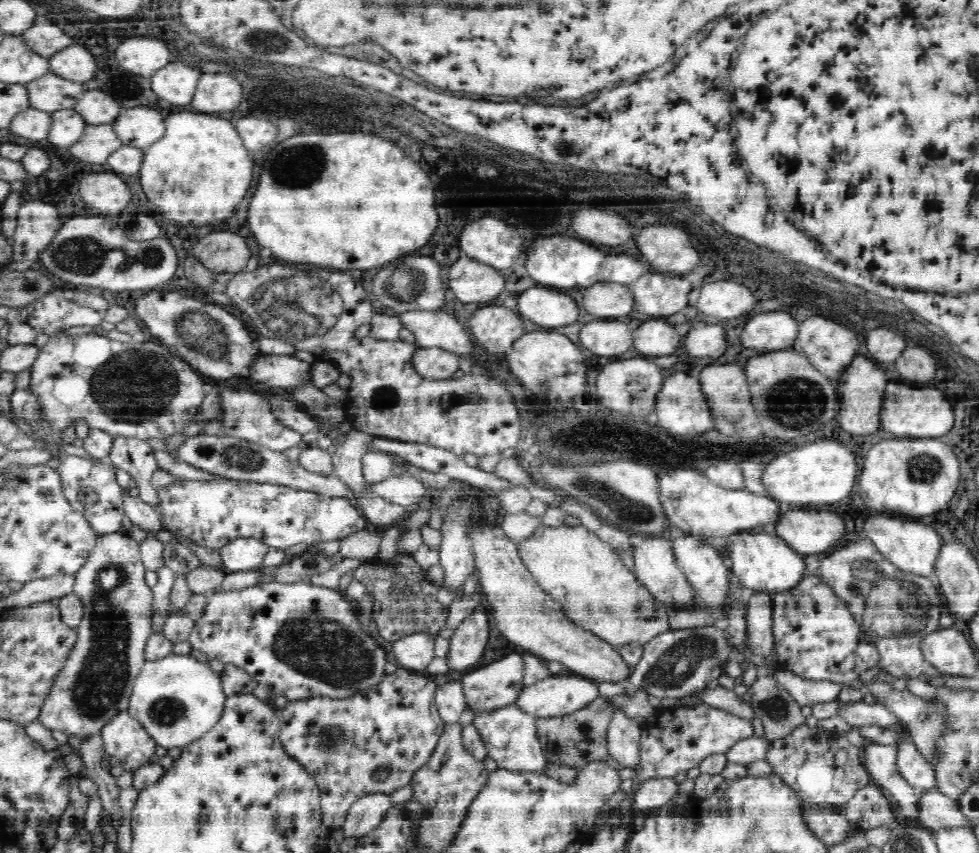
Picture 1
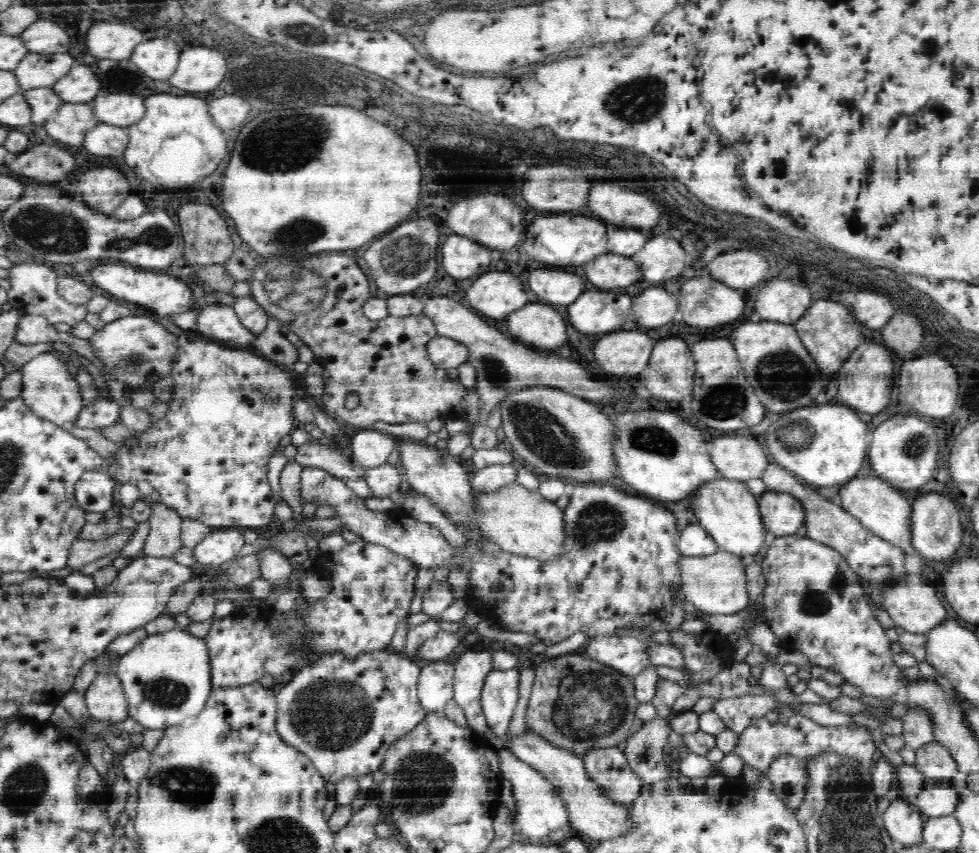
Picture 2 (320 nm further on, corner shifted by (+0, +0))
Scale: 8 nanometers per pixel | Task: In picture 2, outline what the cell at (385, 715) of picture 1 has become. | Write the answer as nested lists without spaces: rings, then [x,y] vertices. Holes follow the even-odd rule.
[[[376,650],[357,655],[324,656],[312,666],[304,666],[276,694],[279,711],[276,730],[305,757],[310,758],[325,781],[338,784],[344,778],[358,778],[383,768],[390,744],[408,735],[429,713],[422,707],[417,686],[421,668],[415,660],[391,650]]]

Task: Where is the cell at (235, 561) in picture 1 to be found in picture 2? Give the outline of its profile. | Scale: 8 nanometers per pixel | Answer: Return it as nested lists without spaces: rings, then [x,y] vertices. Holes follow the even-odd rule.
[[[239,527],[212,529],[208,536],[192,549],[194,560],[198,564],[224,564],[235,559],[246,544],[242,533],[244,530]]]

